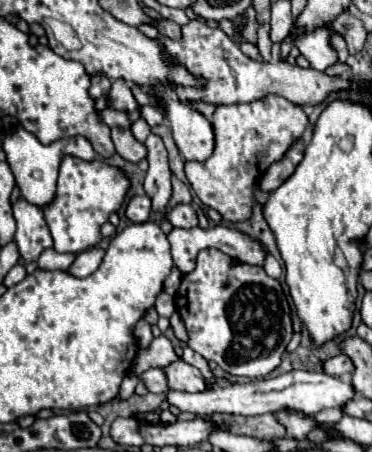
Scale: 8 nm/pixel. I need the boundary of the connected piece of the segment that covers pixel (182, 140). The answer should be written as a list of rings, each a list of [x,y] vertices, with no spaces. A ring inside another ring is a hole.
[[[161,100],[161,106],[169,110],[167,118],[173,128],[175,144],[185,160],[203,162],[213,154],[213,126],[197,110],[183,102]]]

